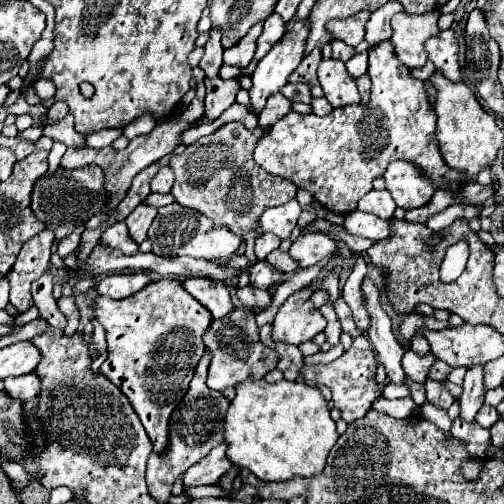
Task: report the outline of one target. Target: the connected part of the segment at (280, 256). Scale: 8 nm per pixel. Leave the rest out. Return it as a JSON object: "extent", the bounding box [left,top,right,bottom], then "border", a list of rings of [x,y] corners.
{"extent":[265,250,299,274],"border":[[[273,250],[265,260],[267,260],[271,266],[275,266],[277,270],[283,270],[283,272],[287,272],[287,274],[291,274],[291,272],[295,272],[295,270],[299,268],[299,262],[293,260],[287,252],[281,252],[281,250]]]}

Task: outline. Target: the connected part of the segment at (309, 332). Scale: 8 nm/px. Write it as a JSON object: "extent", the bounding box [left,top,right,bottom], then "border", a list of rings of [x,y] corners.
{"extent":[271,288,327,346],"border":[[[303,288],[285,300],[273,322],[273,330],[271,330],[273,342],[299,346],[311,340],[317,332],[323,332],[327,322],[319,314],[319,310],[313,308],[309,300],[311,294],[313,288]]]}

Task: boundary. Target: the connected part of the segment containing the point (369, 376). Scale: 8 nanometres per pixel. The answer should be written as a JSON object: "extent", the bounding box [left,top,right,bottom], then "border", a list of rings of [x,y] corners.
{"extent":[301,336,379,422],"border":[[[359,336],[353,340],[353,346],[339,360],[327,366],[305,366],[301,374],[307,380],[315,380],[329,386],[333,392],[335,408],[341,410],[341,418],[345,422],[353,422],[357,418],[363,418],[363,414],[371,408],[371,402],[379,398],[375,370],[377,370],[377,360],[375,360],[375,352],[371,350],[371,342],[365,336]]]}

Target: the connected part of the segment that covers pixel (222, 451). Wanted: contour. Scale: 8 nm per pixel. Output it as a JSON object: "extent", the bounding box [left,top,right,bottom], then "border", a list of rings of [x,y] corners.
{"extent":[183,442,231,486],"border":[[[227,442],[215,446],[203,460],[193,464],[187,474],[183,476],[185,486],[199,486],[199,484],[215,484],[231,468],[231,460],[227,458]]]}

